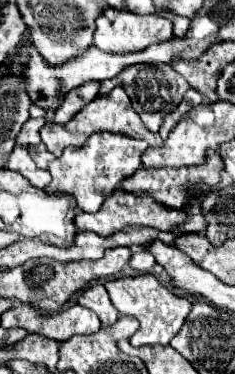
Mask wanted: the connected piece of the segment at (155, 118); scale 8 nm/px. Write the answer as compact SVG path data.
M141 63L139 65L141 87L141 113L149 131L159 131L167 113L177 109L183 95L189 91L189 83L173 71L167 63Z

